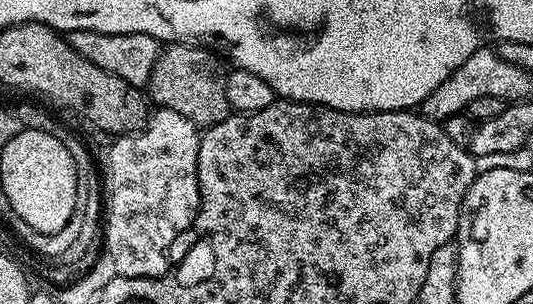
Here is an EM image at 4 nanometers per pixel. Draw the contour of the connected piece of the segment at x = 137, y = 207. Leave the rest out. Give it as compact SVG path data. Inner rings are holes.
M158 107L149 112L146 126L127 131L113 140L106 151L106 168L102 171L102 187L106 190L106 235L104 251L116 265L116 275L129 279L157 279L167 274L166 254L170 246L194 226L198 206L202 204L198 184L200 128L188 117L180 117L176 109Z

